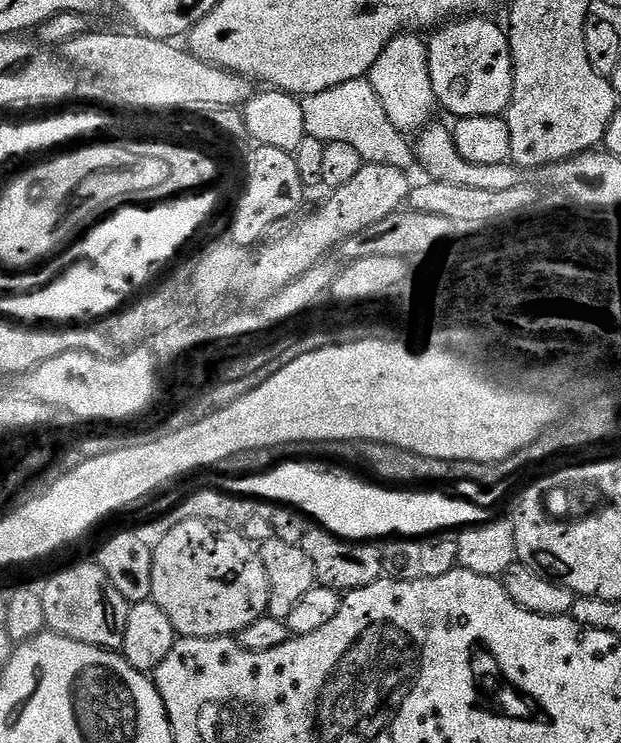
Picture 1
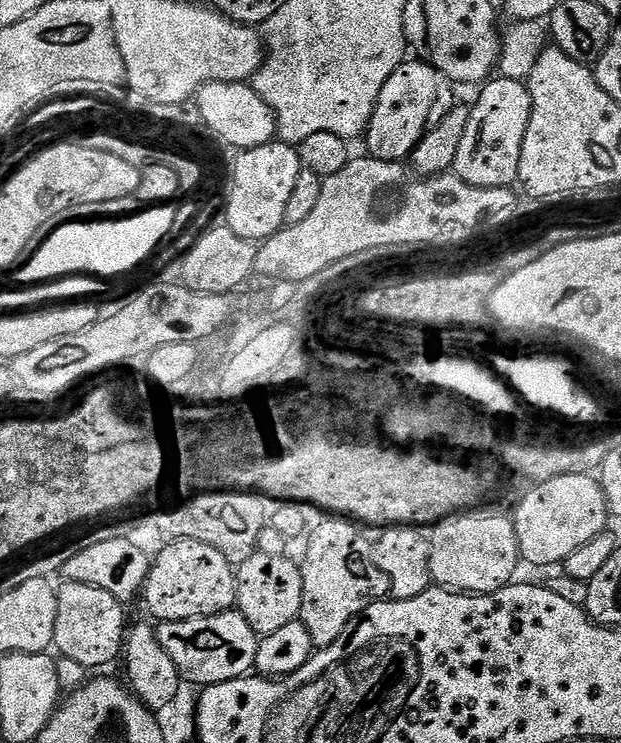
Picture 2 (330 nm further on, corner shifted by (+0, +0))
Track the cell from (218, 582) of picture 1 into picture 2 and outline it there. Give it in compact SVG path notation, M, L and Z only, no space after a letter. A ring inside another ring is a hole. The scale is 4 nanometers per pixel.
M176 540L151 561L142 601L157 621L189 620L229 611L236 603L234 565L214 546L193 540Z

